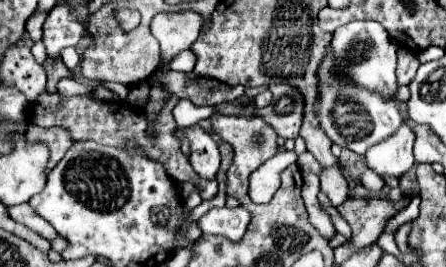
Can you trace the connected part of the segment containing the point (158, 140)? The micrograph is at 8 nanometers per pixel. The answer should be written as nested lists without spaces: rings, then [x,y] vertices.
[[[47,89],[27,107],[27,121],[35,123],[37,127],[63,127],[69,131],[73,141],[95,141],[99,145],[111,145],[111,147],[119,147],[125,149],[127,143],[133,143],[135,147],[139,147],[149,159],[161,161],[163,167],[167,169],[167,173],[173,179],[183,179],[183,181],[191,181],[199,191],[203,199],[213,199],[217,195],[217,181],[205,181],[203,177],[199,177],[189,159],[183,155],[181,151],[181,141],[175,135],[177,133],[177,123],[171,115],[173,107],[177,105],[177,97],[171,95],[171,99],[167,101],[167,105],[163,105],[163,109],[159,111],[153,127],[147,123],[147,115],[143,113],[141,107],[133,107],[127,101],[97,101],[91,97],[63,97],[57,91],[49,93]]]

